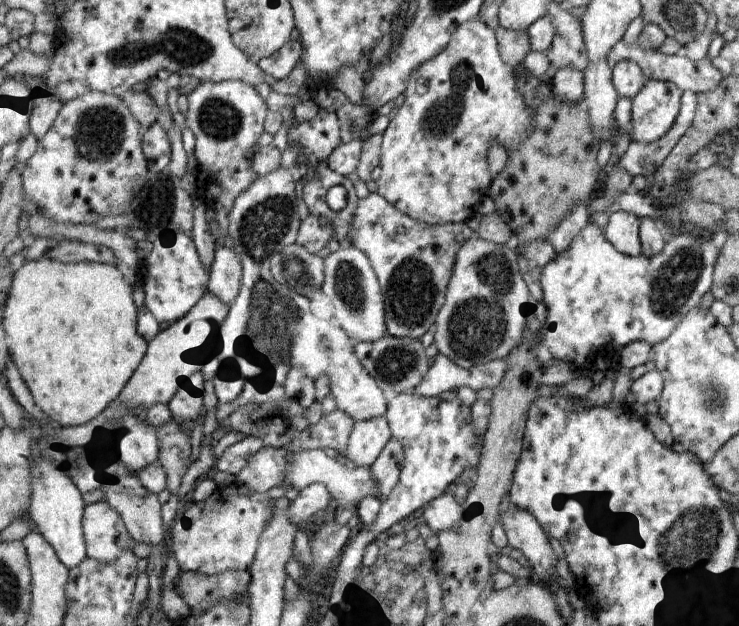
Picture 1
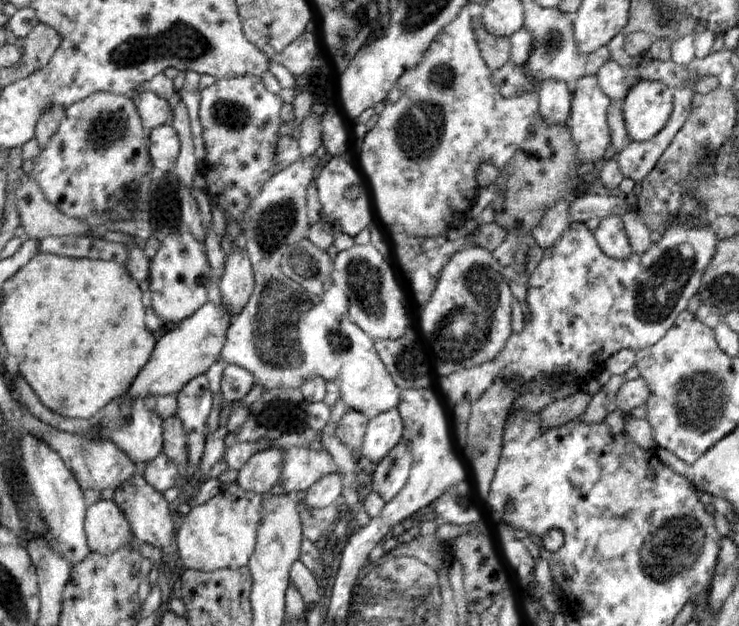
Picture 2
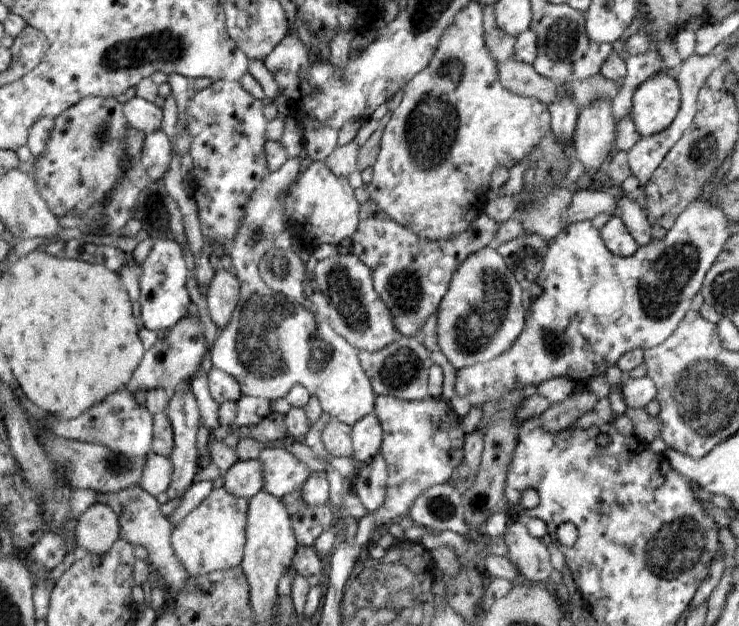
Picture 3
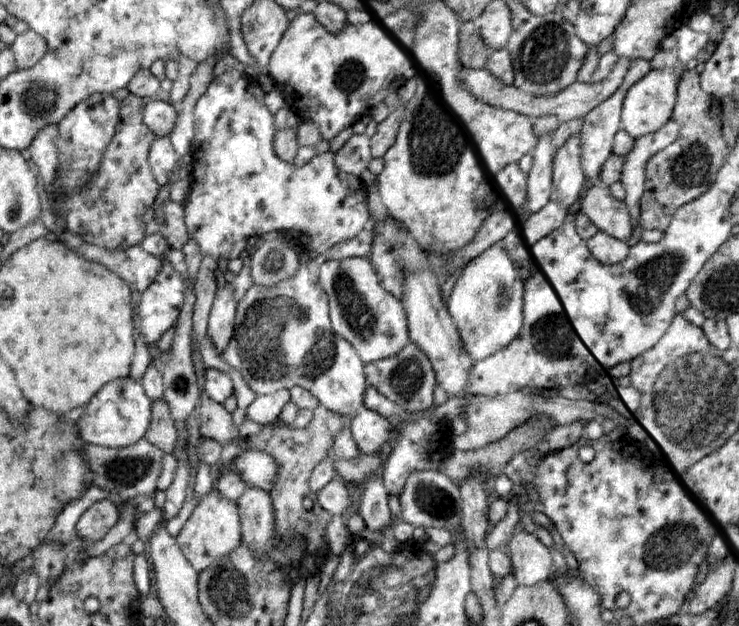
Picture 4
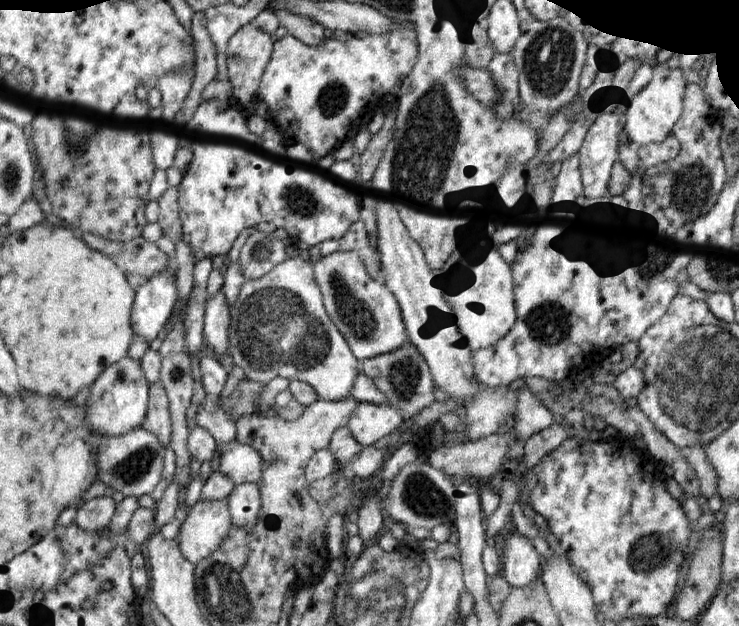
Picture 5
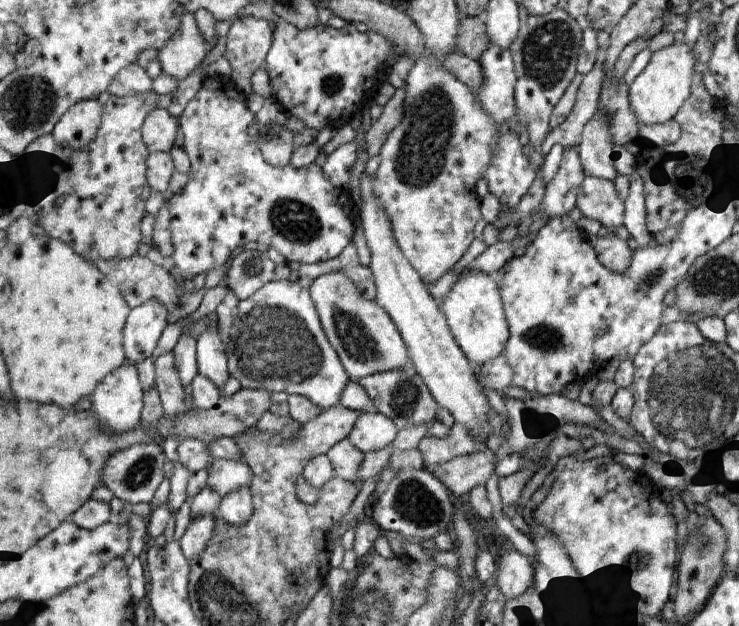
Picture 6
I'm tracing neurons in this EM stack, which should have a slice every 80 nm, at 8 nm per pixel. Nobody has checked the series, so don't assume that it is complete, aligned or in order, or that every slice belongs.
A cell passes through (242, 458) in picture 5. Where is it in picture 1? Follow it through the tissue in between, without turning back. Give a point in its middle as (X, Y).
(347, 486)

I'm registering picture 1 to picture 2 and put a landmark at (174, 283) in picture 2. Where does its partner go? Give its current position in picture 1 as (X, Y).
(164, 287)

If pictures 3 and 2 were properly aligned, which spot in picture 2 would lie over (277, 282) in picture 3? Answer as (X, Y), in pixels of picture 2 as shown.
(292, 277)

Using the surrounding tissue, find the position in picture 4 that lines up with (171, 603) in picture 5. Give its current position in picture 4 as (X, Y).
(173, 604)

